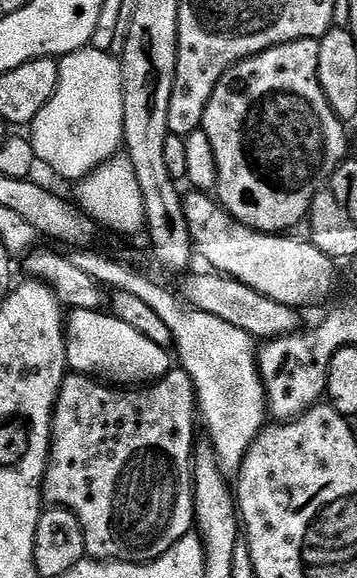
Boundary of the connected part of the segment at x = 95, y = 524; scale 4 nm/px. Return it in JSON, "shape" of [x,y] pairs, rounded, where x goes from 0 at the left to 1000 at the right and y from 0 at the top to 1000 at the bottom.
{"shape":[[[485,637],[445,656],[434,664],[406,666],[401,671],[328,671],[314,664],[294,664],[266,652],[244,647],[193,645],[179,657],[179,668],[168,673],[168,690],[157,694],[157,713],[148,725],[146,740],[146,784],[134,787],[134,815],[123,820],[123,851],[120,860],[137,862],[146,875],[182,875],[188,882],[202,882],[218,893],[218,900],[235,915],[241,927],[244,964],[258,969],[311,969],[317,972],[429,972],[448,965],[499,934],[518,931],[532,919],[510,910],[482,910],[482,896],[510,896],[499,893],[499,865],[510,848],[546,844],[527,841],[527,820],[541,806],[541,777],[555,763],[549,751],[549,723],[555,730],[555,676],[543,663],[527,663],[532,649],[513,637]]]}

